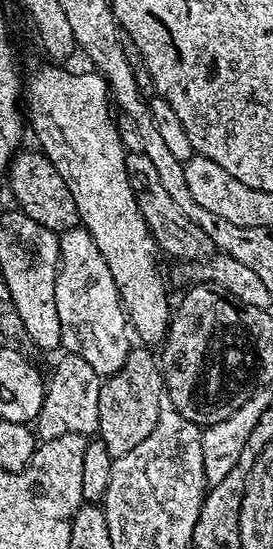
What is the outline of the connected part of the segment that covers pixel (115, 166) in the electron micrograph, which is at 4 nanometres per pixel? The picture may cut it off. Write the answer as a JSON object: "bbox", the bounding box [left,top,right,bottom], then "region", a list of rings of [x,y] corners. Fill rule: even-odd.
{"bbox":[22,64,170,344],"region":[[[60,64],[43,65],[37,70],[30,71],[29,74],[27,71],[22,82],[22,106],[26,111],[26,122],[31,133],[32,130],[36,133],[35,145],[50,160],[50,164],[58,168],[58,176],[66,180],[66,188],[70,188],[70,196],[74,196],[74,204],[78,204],[80,226],[88,230],[99,251],[102,252],[103,259],[109,265],[120,300],[123,302],[124,313],[135,337],[140,337],[144,341],[141,343],[144,344],[163,343],[168,333],[170,317],[168,286],[164,283],[159,268],[156,267],[155,254],[158,254],[156,241],[150,228],[146,228],[146,220],[142,220],[142,212],[138,212],[138,202],[134,200],[130,178],[126,176],[124,159],[126,149],[117,130],[117,119],[110,105],[106,80],[95,72],[71,74],[70,71],[64,70],[68,68]]]}

